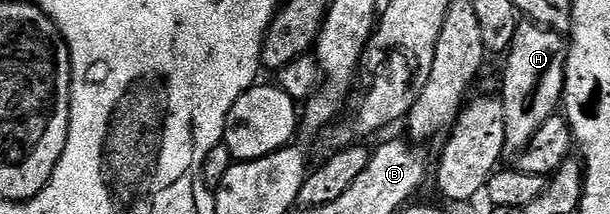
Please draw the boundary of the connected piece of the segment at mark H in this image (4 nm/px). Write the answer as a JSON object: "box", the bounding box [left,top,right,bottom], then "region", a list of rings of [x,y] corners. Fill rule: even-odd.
{"box":[501,20,568,160],"region":[[[530,20],[520,21],[513,36],[513,44],[505,55],[503,66],[503,94],[501,101],[505,108],[504,155],[511,160],[518,159],[524,148],[537,136],[537,128],[545,120],[556,117],[563,100],[565,68],[567,67],[568,43],[558,30],[551,30]]]}

